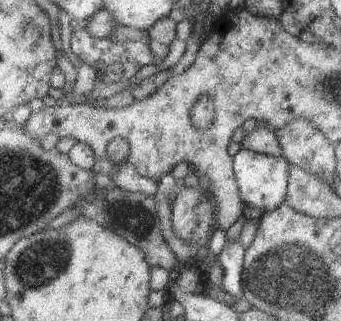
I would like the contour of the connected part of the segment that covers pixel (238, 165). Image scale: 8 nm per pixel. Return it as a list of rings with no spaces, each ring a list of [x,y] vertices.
[[[241,147],[232,157],[232,167],[243,202],[246,205],[253,205],[263,212],[275,211],[285,201],[289,166],[290,163],[283,156],[273,157]]]

